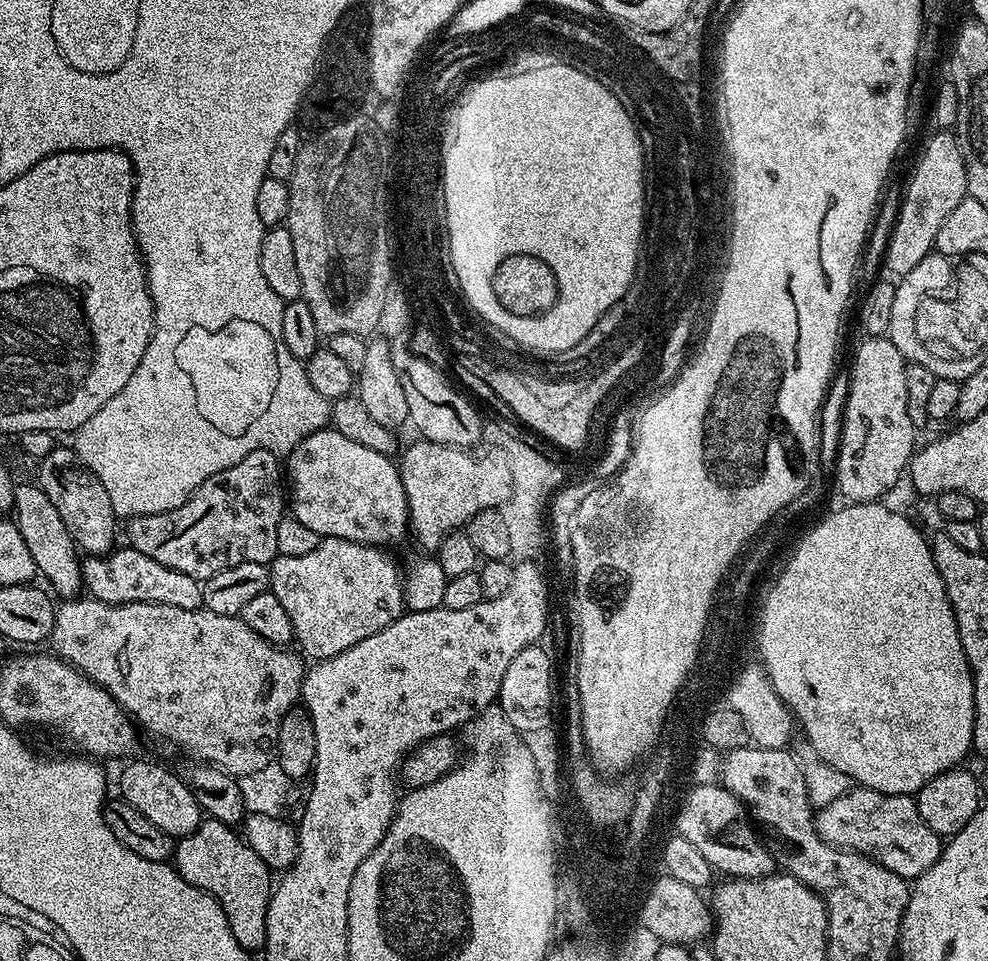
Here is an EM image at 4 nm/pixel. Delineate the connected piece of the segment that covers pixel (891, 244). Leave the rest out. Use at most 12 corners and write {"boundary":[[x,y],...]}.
{"boundary":[[928,140],[889,234],[883,267],[910,274],[968,196],[960,141]]}

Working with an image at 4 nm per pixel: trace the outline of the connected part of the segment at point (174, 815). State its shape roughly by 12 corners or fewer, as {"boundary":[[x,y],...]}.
{"boundary":[[133,759],[119,795],[179,838],[202,819],[192,789],[168,768]]}

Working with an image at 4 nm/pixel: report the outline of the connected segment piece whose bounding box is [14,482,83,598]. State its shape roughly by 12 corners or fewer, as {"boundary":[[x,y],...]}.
{"boundary":[[39,483],[16,484],[14,522],[62,596],[83,587],[79,551]]}

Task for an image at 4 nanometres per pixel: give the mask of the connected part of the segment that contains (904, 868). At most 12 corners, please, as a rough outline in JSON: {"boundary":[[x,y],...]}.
{"boundary":[[853,786],[819,809],[827,844],[909,882],[941,837],[912,796]]}

